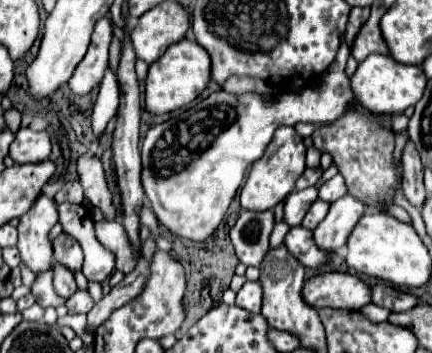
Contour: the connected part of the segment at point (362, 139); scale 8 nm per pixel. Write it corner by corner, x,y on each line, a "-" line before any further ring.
339,119
339,123
333,123
329,127
317,129
313,135
313,145
323,153
329,153
339,167
339,173
345,177
345,183
349,187
349,193
357,199
361,199
365,205
377,205
379,209
391,201
391,193
395,189
397,181
397,167
393,163
393,147
395,139
393,133
387,131
375,131
375,127
367,127
363,119

